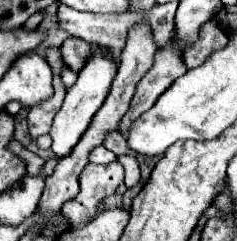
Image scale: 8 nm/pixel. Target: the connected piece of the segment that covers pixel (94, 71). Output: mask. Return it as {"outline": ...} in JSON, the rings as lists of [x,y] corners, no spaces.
{"outline":[[[94,52],[92,58],[86,62],[86,66],[80,70],[76,84],[66,92],[64,104],[58,110],[58,114],[54,116],[54,124],[52,124],[52,130],[50,130],[50,136],[52,136],[52,152],[58,158],[70,156],[72,148],[78,144],[80,136],[90,126],[92,116],[98,112],[98,108],[102,106],[102,102],[106,100],[106,96],[110,92],[110,84],[112,84],[114,76],[116,76],[116,68],[118,68],[118,64],[114,64],[112,60],[104,58],[100,52]]]}

